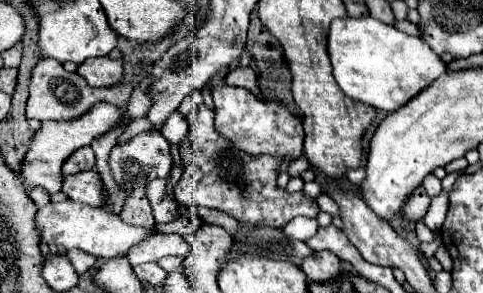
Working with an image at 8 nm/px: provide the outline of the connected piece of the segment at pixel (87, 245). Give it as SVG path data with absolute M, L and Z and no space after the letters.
M63 201L63 203L49 203L37 213L37 229L41 233L41 239L47 245L57 245L59 249L83 249L95 257L111 259L119 255L127 255L131 247L135 247L139 241L149 239L157 233L157 229L143 229L135 225L127 225L121 221L119 215L107 211L107 209L95 209L77 201Z

